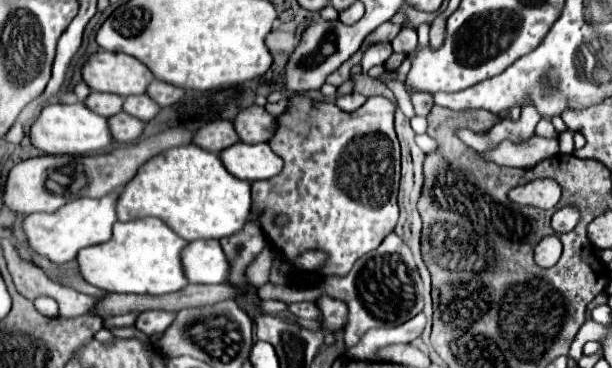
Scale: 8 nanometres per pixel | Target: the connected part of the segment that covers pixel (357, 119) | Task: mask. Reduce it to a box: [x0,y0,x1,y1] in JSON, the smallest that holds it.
[252,95,400,289]

